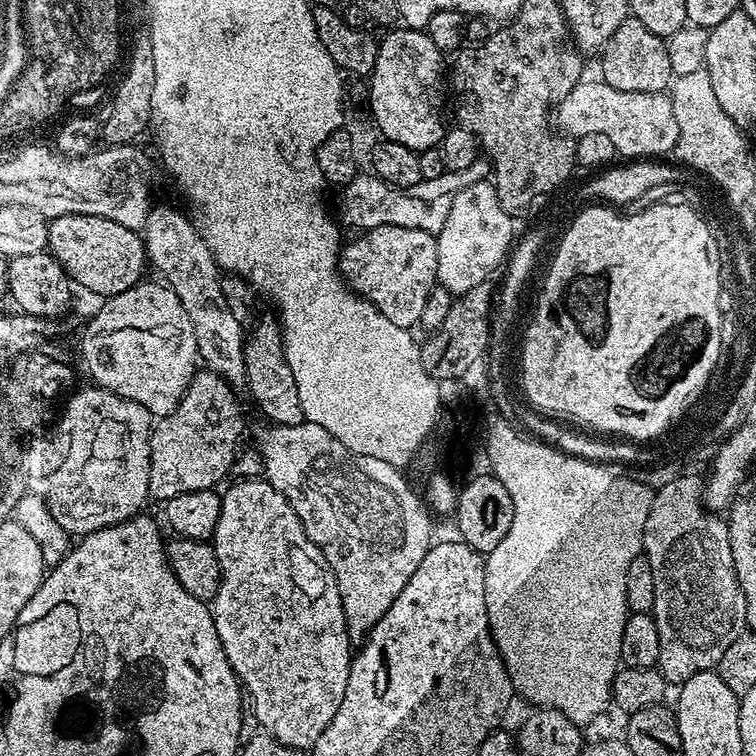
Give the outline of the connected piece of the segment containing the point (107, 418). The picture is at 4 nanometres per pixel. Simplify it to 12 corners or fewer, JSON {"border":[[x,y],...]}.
{"border":[[108,388],[63,409],[80,460],[47,515],[72,538],[149,499],[152,413]]}

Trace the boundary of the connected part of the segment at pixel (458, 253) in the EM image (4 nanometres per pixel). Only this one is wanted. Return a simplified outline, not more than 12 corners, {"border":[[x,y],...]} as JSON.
{"border":[[483,180],[452,197],[435,233],[453,297],[509,259],[513,213]]}

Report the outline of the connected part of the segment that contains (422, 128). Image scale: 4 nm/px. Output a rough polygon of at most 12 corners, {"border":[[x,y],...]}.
{"border":[[396,26],[370,77],[380,136],[417,154],[441,143],[445,57]]}

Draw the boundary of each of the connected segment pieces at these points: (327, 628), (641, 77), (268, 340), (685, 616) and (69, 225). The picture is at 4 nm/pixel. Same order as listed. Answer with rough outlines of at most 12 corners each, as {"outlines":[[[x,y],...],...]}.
{"outlines":[[[263,478],[210,541],[222,650],[311,750],[350,678],[334,570]],[[635,18],[610,34],[599,79],[664,92],[674,80],[665,37]],[[275,319],[251,325],[246,389],[265,421],[306,420]],[[705,481],[655,489],[654,570],[665,681],[719,669],[748,628],[728,526]],[[110,218],[48,220],[73,285],[99,298],[145,279],[143,235]]]}

